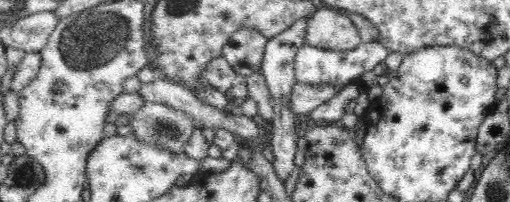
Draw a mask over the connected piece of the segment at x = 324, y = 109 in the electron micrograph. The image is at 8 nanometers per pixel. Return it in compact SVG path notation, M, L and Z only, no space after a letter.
M359 81L344 86L334 98L330 98L328 102L324 102L312 112L309 112L304 119L311 119L315 122L320 122L320 120L324 120L324 122L342 120L346 114L354 112L356 100L358 100L362 87L363 85Z

